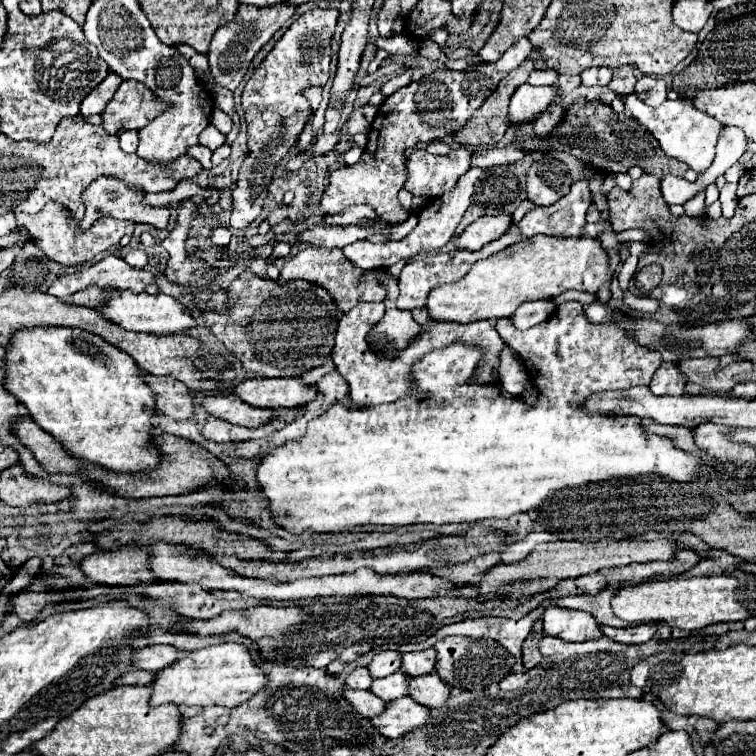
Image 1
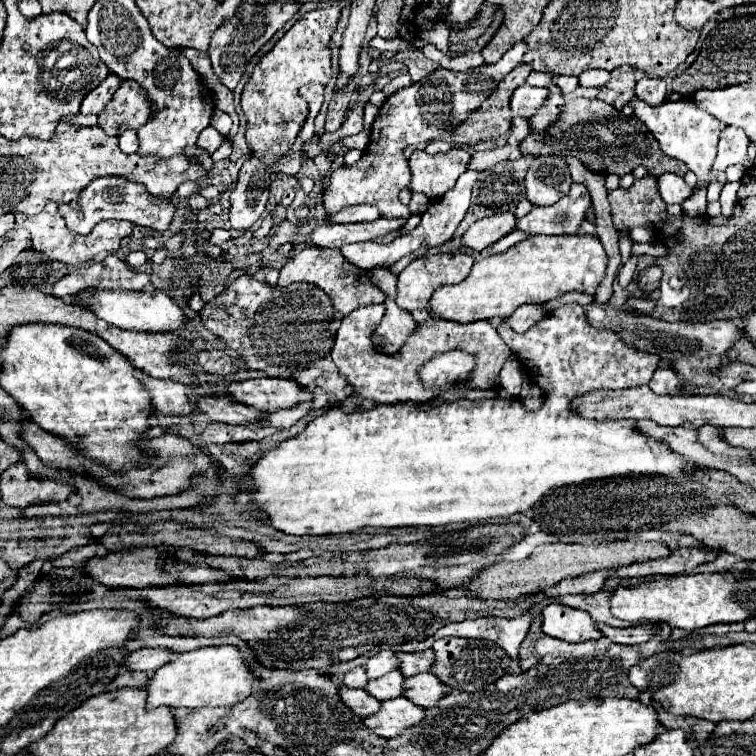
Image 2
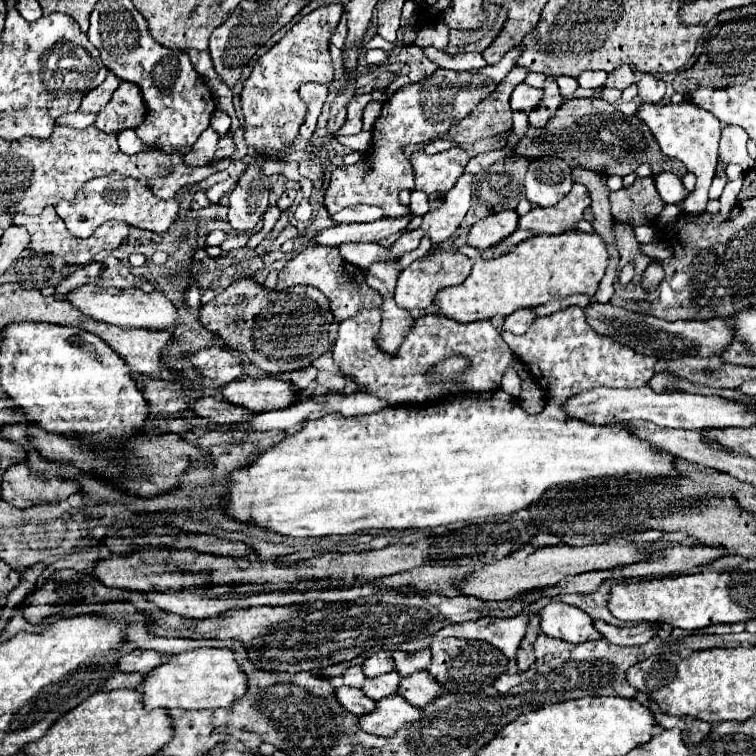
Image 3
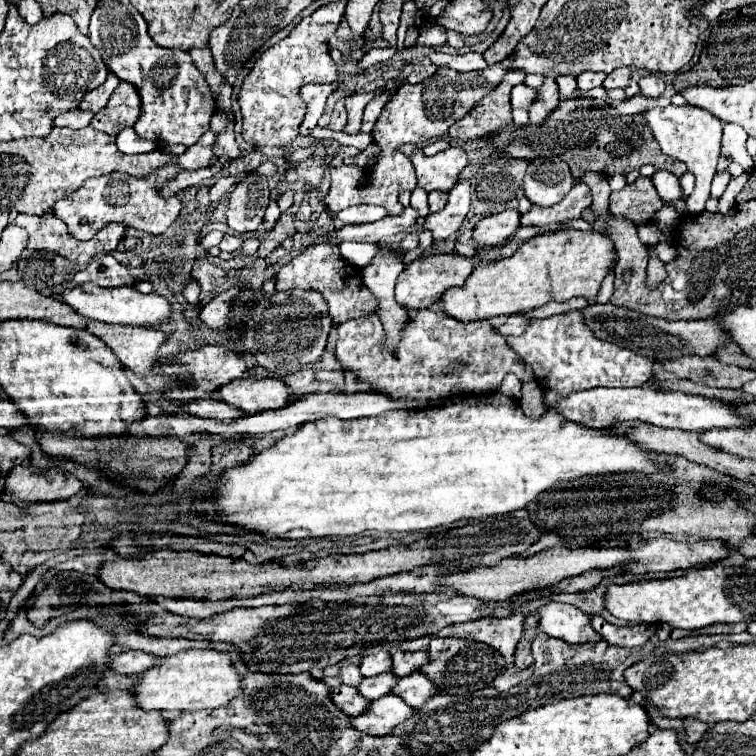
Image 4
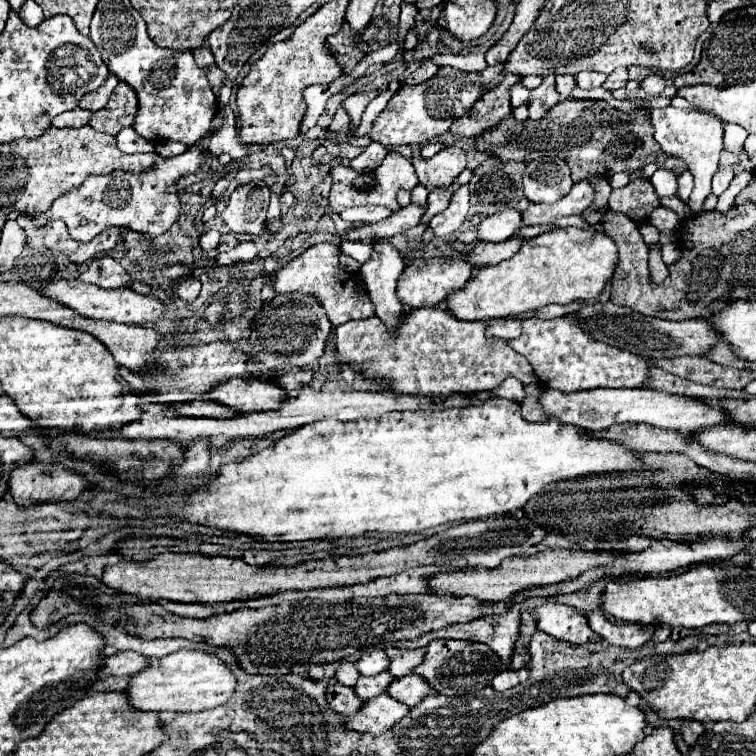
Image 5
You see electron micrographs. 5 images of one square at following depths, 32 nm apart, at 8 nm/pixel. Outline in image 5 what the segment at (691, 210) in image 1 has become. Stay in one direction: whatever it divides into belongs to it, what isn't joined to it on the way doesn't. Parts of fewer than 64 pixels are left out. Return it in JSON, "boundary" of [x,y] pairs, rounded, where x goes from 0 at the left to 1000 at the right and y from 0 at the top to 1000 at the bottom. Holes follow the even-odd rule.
{"boundary":[[[889,140],[873,143],[873,146],[860,146],[860,161],[868,172],[865,183],[876,193],[876,198],[886,206],[902,209],[910,217],[910,225],[918,233],[918,251],[913,257],[910,275],[915,280],[923,280],[931,272],[934,259],[939,257],[939,241],[950,225],[952,201],[958,196],[958,190],[955,190],[958,164],[939,151],[910,148],[910,146],[899,146],[899,143],[889,143]]]}

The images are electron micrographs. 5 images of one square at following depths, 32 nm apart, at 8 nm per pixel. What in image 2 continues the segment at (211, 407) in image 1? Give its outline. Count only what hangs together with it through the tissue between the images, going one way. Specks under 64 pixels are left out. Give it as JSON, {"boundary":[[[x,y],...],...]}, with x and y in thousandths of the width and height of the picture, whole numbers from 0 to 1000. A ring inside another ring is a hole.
{"boundary":[[[272,524],[265,526],[259,534],[262,545],[275,548],[283,558],[296,558],[296,561],[320,561],[328,563],[339,550],[347,550],[347,545],[339,545],[336,540],[328,540],[323,534],[315,534],[304,529],[302,524]]]}

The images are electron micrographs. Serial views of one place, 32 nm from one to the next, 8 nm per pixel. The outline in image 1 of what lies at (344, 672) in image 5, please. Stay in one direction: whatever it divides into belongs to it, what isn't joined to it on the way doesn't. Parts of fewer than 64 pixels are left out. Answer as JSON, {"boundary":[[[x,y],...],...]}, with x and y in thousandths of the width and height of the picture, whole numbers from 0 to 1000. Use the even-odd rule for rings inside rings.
{"boundary":[[[471,884],[458,894],[458,907],[460,910],[471,910],[471,913],[487,913],[487,905],[492,902],[492,897],[487,894],[484,884]]]}

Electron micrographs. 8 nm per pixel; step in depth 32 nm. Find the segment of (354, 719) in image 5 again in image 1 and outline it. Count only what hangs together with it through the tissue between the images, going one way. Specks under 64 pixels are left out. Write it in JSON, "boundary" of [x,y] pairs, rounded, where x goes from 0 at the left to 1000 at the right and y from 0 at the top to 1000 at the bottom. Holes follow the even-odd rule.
{"boundary":[[[532,921],[526,926],[511,929],[508,942],[489,950],[489,958],[500,966],[500,971],[511,976],[529,976],[537,968],[561,960],[566,947],[569,947],[569,937],[550,931],[542,921]]]}

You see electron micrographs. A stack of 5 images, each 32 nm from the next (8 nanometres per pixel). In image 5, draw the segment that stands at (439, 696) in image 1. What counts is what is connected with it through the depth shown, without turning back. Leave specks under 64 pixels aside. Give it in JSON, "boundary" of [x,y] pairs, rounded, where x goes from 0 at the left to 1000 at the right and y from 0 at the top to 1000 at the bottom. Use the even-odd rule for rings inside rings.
{"boundary":[[[537,892],[532,897],[521,897],[511,918],[537,934],[550,934],[561,921],[571,918],[571,910],[566,910],[566,902],[556,899],[556,894]]]}

